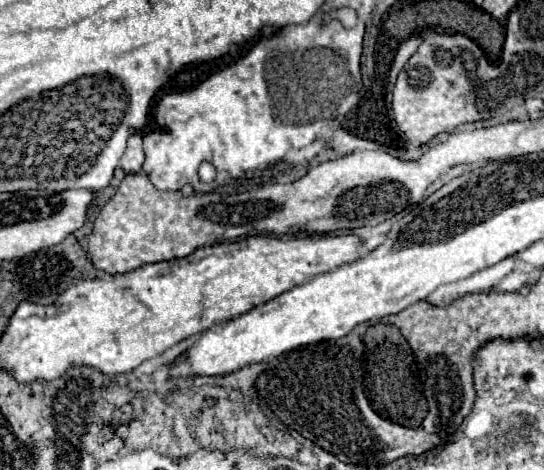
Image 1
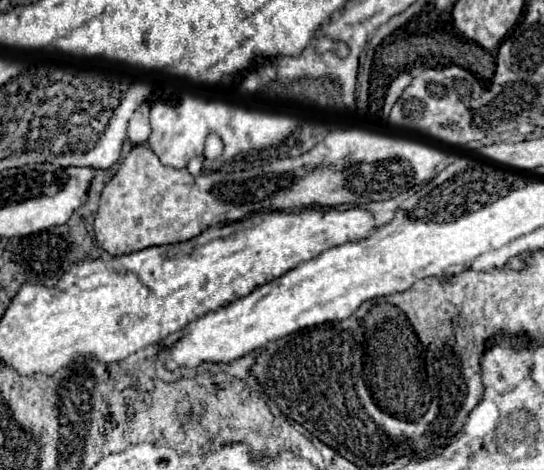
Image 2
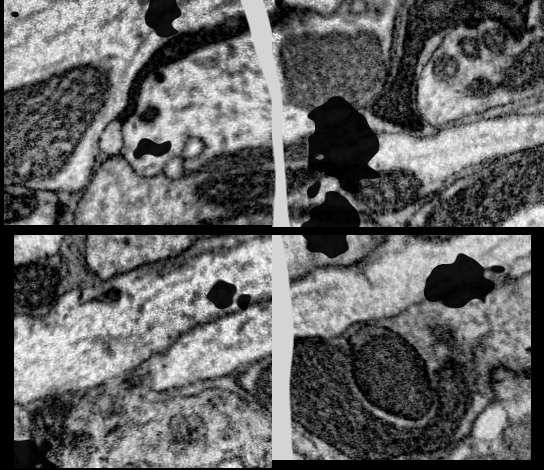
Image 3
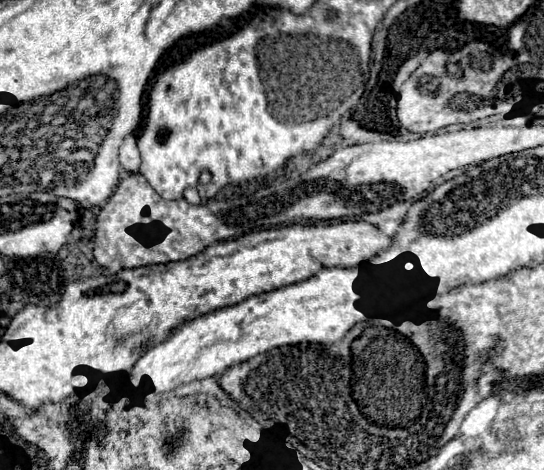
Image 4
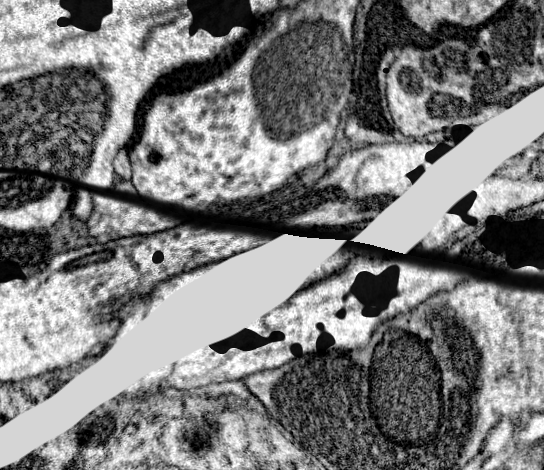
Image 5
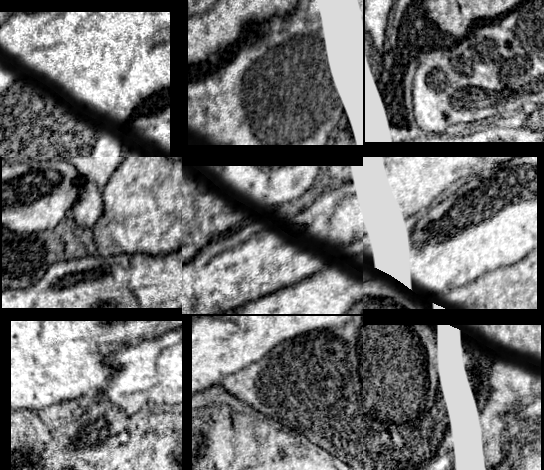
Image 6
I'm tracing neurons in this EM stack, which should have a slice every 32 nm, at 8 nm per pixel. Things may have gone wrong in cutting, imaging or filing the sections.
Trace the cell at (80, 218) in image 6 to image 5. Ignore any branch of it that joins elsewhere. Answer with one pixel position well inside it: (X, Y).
(82, 209)

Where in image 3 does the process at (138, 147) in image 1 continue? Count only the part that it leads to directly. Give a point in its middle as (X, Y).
(111, 144)

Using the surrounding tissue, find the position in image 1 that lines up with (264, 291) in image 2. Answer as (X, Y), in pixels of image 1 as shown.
(259, 310)

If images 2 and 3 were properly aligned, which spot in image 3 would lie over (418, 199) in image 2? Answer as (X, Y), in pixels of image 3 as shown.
(423, 215)

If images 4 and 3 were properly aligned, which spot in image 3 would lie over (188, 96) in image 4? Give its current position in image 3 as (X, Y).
(182, 83)

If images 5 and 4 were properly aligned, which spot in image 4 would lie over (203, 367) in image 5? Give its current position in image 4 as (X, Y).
(176, 369)

